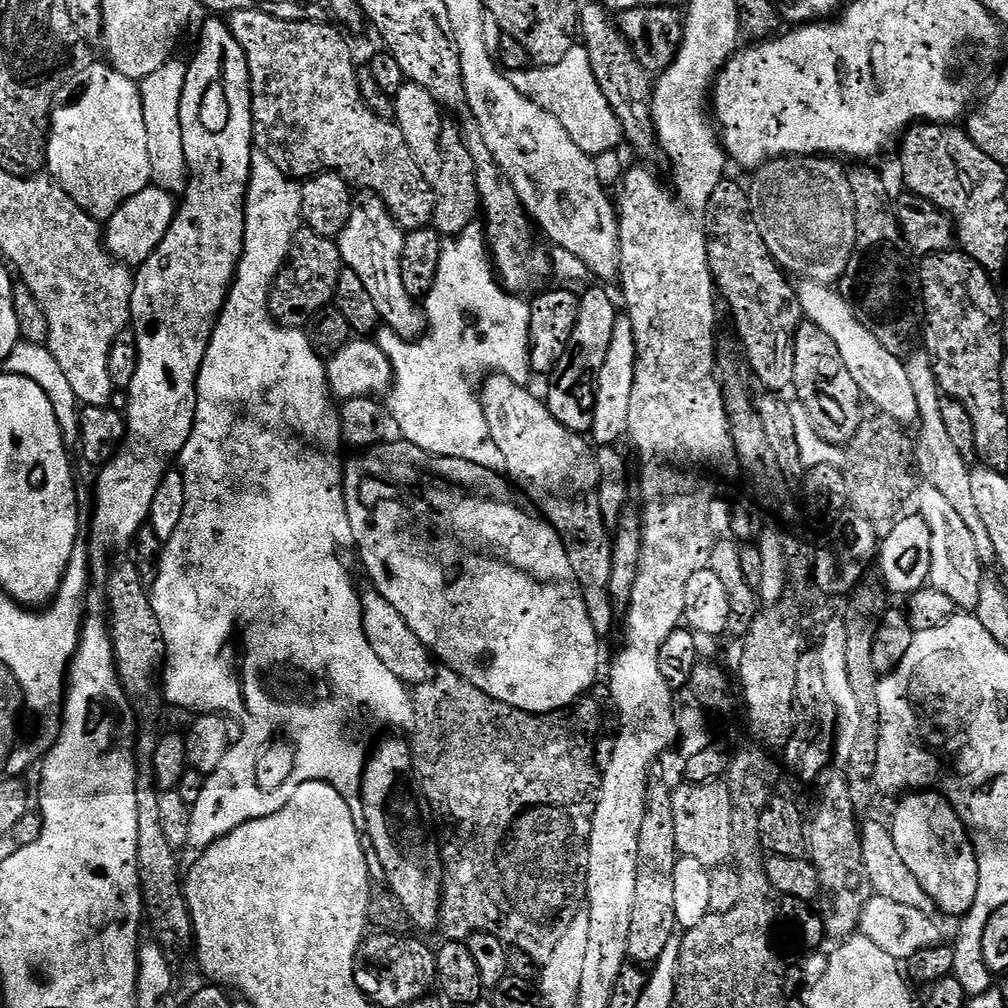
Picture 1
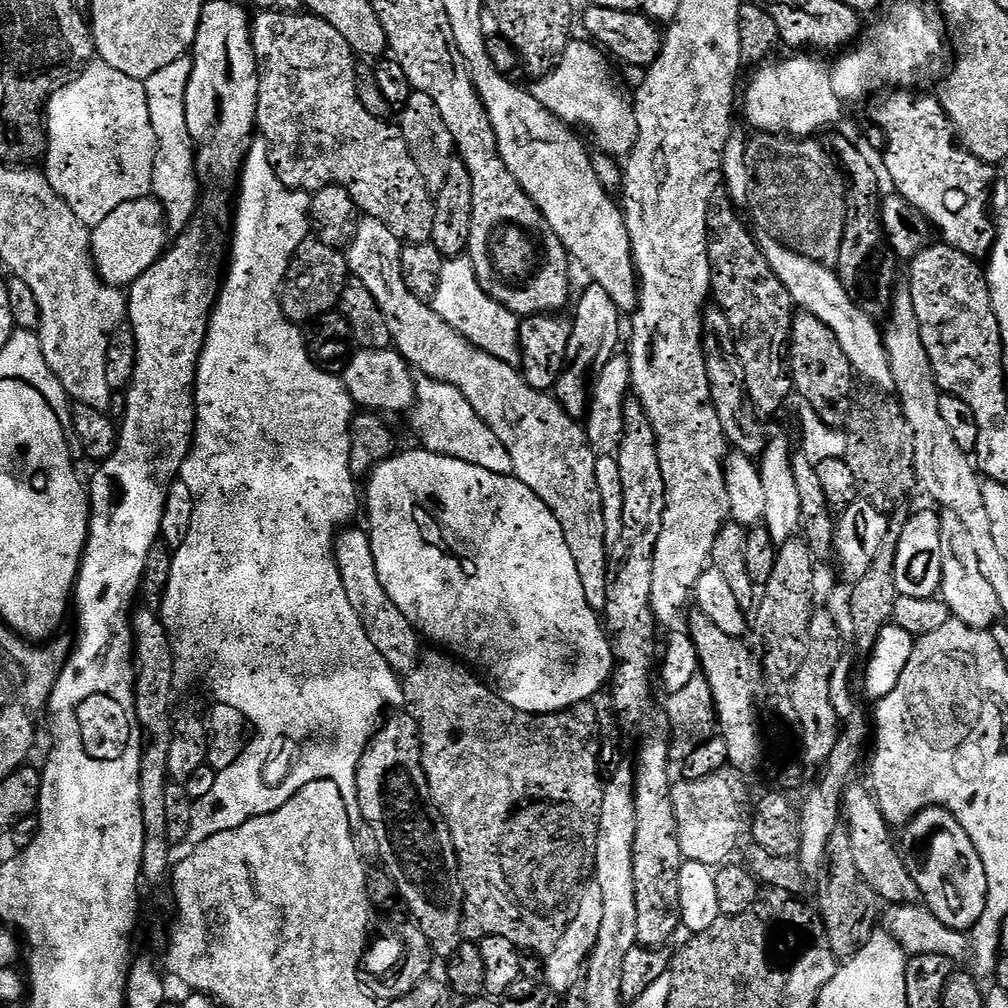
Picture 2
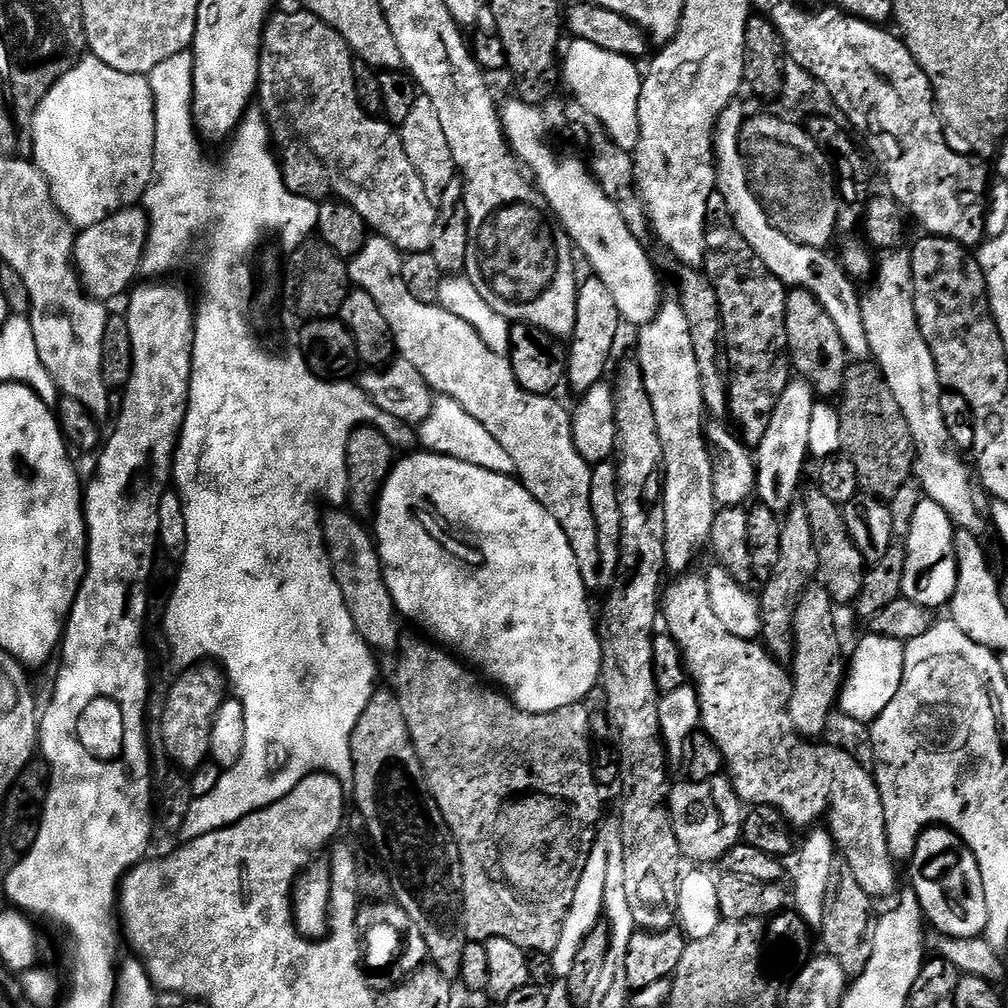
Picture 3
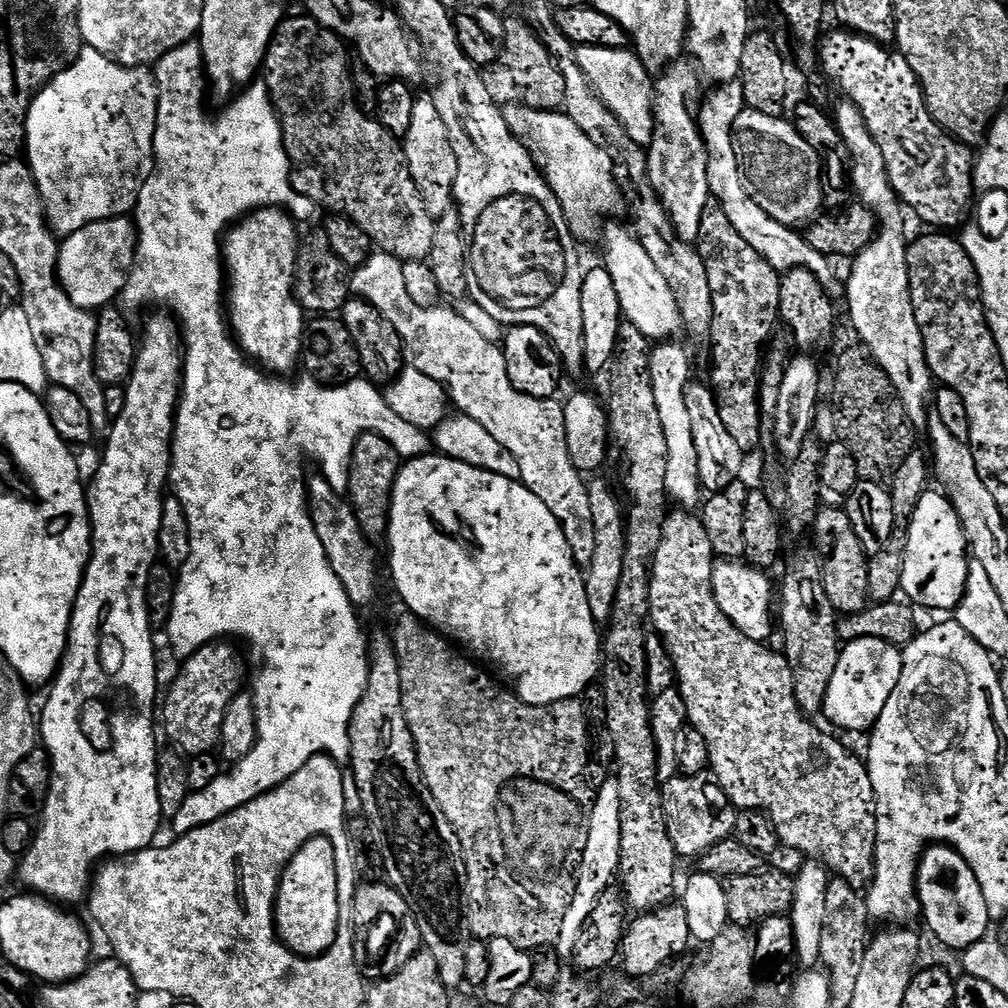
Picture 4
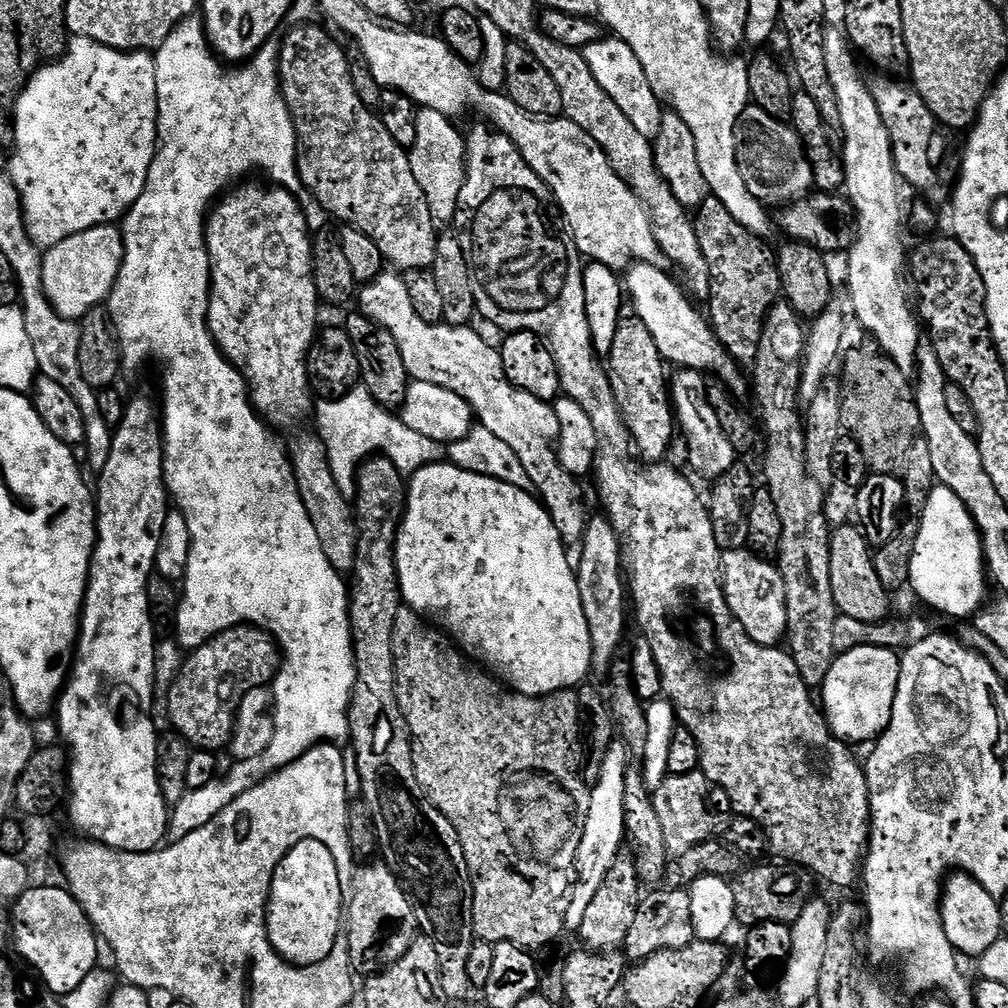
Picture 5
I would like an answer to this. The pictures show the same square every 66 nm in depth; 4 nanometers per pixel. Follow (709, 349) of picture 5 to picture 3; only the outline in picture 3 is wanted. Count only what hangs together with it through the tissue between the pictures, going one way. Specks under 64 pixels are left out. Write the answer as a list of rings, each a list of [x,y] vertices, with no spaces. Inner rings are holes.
[[[523,98],[508,100],[505,104],[503,101],[500,121],[512,153],[552,207],[552,213],[572,239],[579,255],[584,255],[592,267],[591,271],[602,282],[606,282],[618,305],[621,321],[628,323],[629,320],[635,326],[648,324],[660,309],[662,295],[660,296],[660,280],[656,277],[656,268],[644,249],[645,245],[634,238],[634,234],[630,234],[626,218],[622,218],[618,206],[614,206],[614,202],[606,198],[589,165],[583,159],[580,161],[572,156],[559,156],[544,141],[548,136],[548,124],[540,111],[539,107],[527,104]]]

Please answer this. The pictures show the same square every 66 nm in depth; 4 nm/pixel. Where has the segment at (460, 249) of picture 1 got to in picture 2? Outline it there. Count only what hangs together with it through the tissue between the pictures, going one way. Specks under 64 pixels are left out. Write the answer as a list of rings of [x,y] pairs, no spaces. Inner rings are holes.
[[[467,255],[449,259],[442,270],[442,282],[438,282],[438,294],[430,301],[433,308],[444,321],[454,330],[458,330],[476,348],[481,348],[486,354],[504,360],[513,366],[520,363],[520,320],[516,313],[502,306],[478,282],[474,266]],[[431,378],[421,379],[416,386],[416,403],[411,416],[412,428],[420,435],[419,443],[428,451],[482,466],[482,470],[490,470],[494,474],[512,475],[512,463],[506,446],[498,442],[494,430],[478,418],[474,406],[470,406],[470,402],[453,384]]]

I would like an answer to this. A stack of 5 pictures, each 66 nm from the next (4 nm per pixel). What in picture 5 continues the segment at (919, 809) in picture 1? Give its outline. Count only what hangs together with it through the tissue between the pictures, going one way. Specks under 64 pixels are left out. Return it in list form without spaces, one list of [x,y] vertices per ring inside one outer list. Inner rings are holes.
[[[959,870],[953,871],[943,881],[940,921],[946,930],[946,938],[950,946],[961,957],[964,955],[978,958],[986,954],[986,950],[990,950],[990,946],[994,946],[994,942],[998,942],[1005,931],[1002,926],[999,899],[991,896],[974,877]]]

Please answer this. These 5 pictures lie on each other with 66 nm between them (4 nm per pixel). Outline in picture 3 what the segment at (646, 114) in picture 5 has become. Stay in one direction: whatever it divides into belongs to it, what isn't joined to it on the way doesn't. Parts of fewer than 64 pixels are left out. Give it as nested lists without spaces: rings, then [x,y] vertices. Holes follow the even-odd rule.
[[[573,39],[572,45],[562,56],[562,84],[572,91],[571,99],[581,104],[586,111],[594,114],[598,122],[604,124],[610,138],[622,150],[635,153],[640,141],[638,122],[638,98],[640,97],[641,69],[636,69],[637,61],[631,56],[610,54],[594,42]]]

